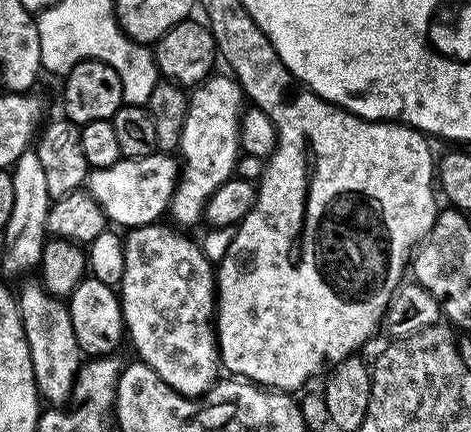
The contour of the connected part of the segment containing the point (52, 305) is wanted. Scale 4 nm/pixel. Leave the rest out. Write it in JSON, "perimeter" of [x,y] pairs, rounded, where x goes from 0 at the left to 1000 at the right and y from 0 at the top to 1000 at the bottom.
{"perimeter":[[[76,650],[55,657],[34,690],[57,801],[64,803],[76,898],[100,935],[138,940],[151,926],[163,859],[178,836],[142,704],[130,690],[104,683]]]}

